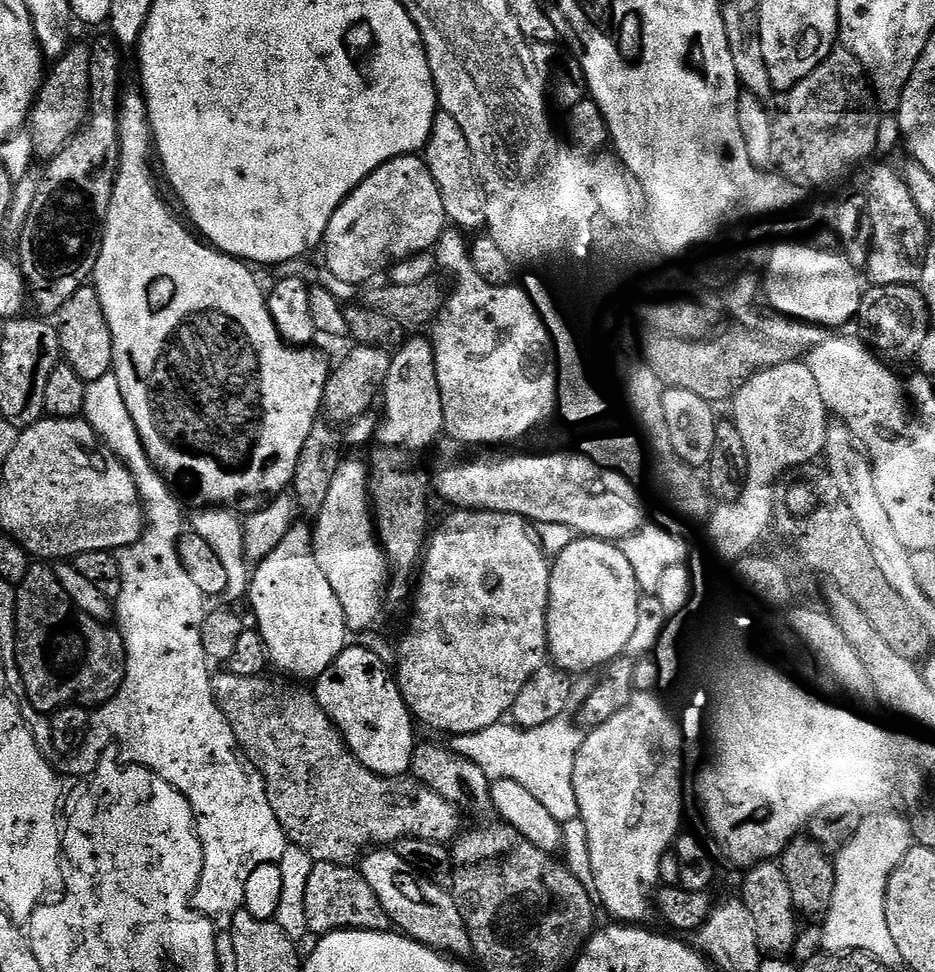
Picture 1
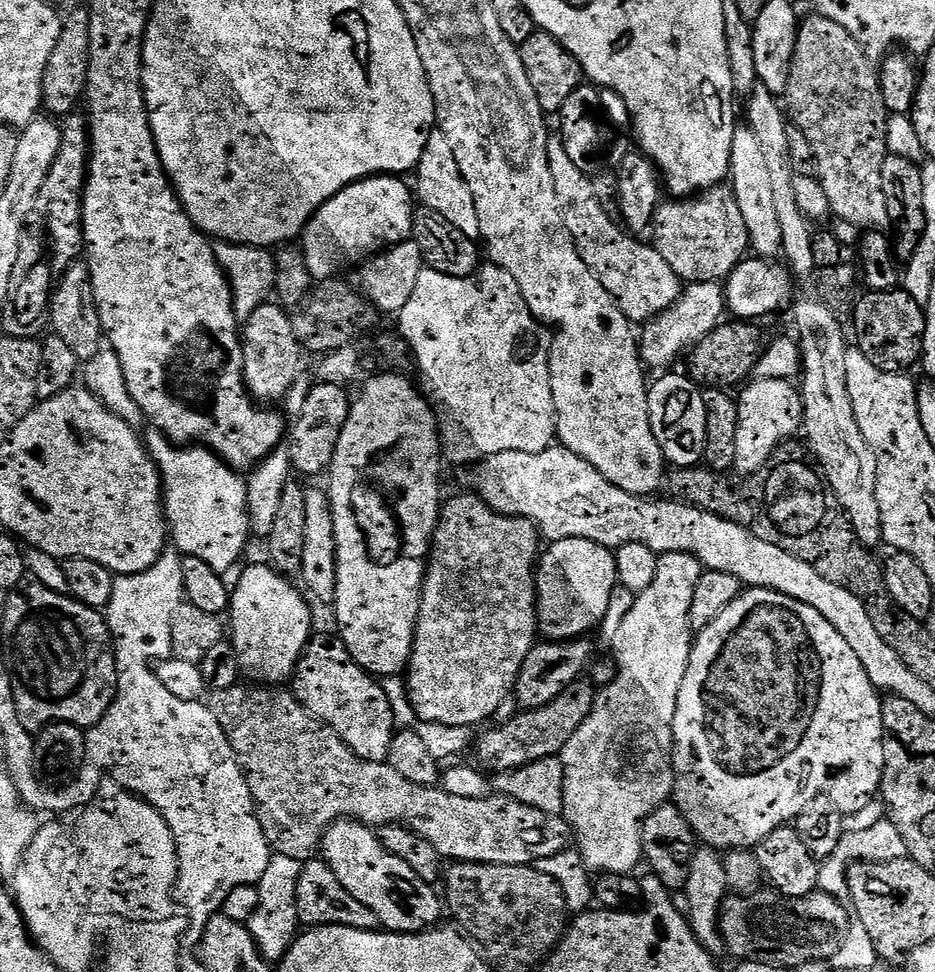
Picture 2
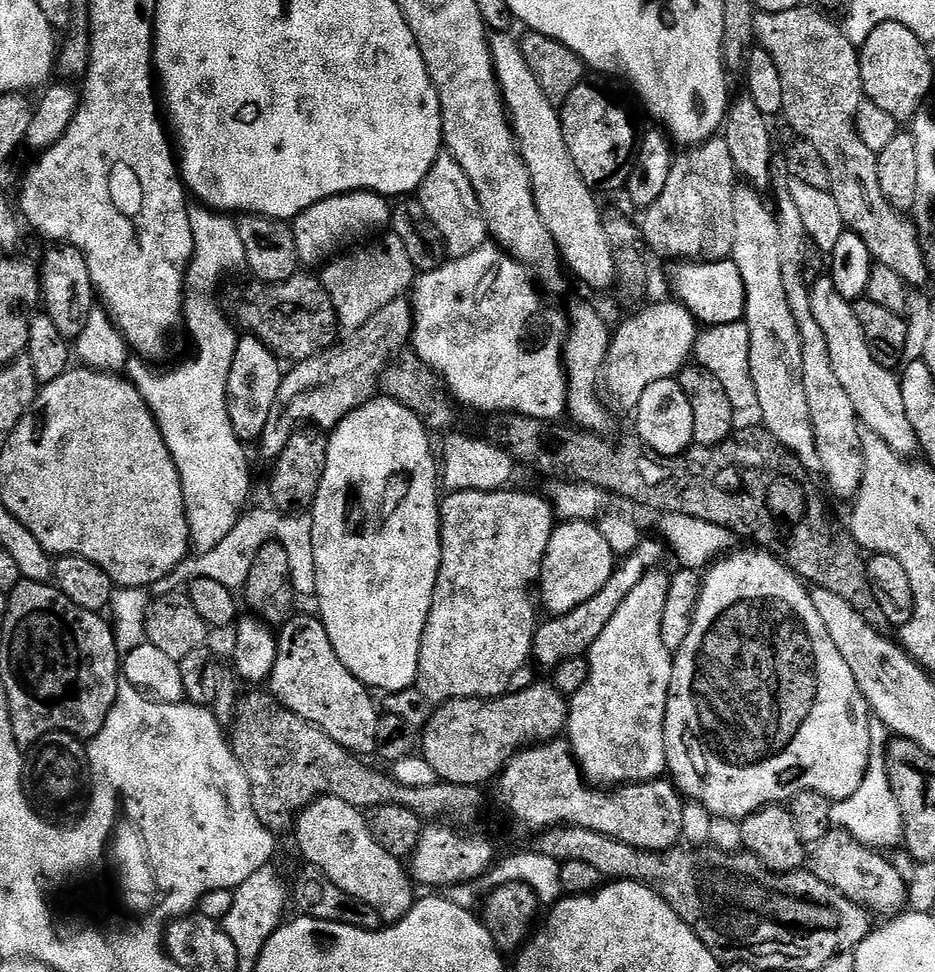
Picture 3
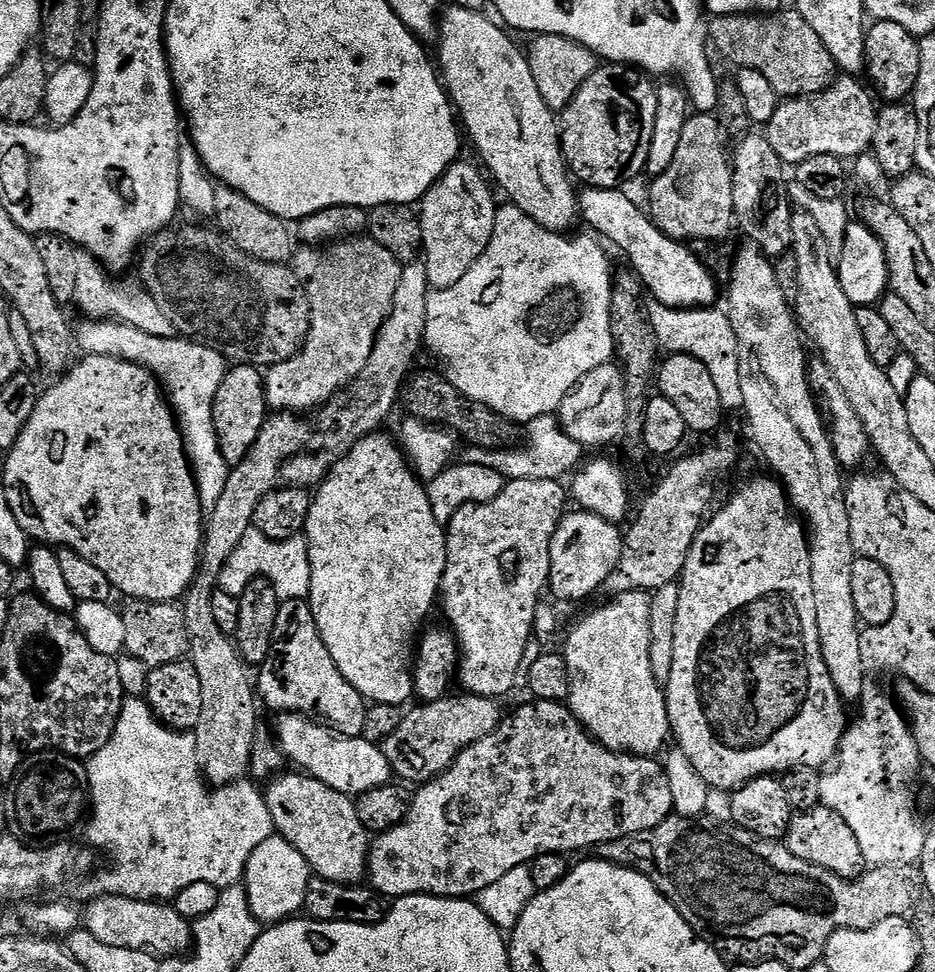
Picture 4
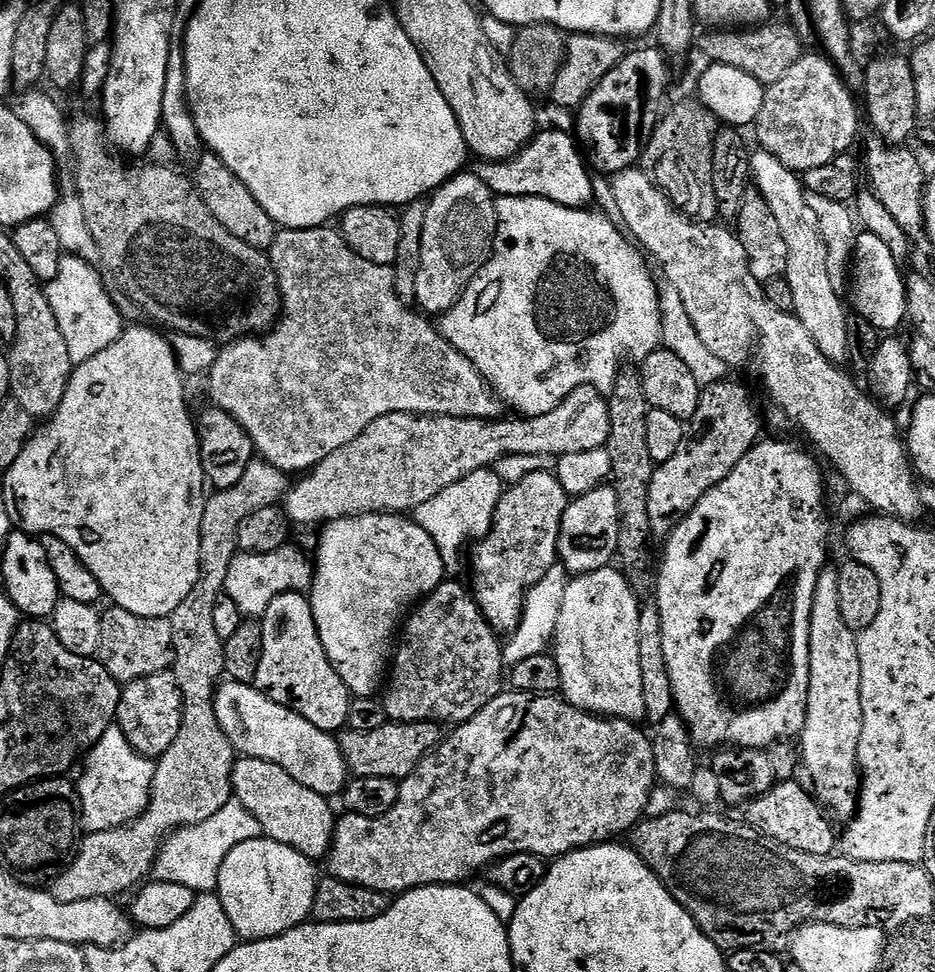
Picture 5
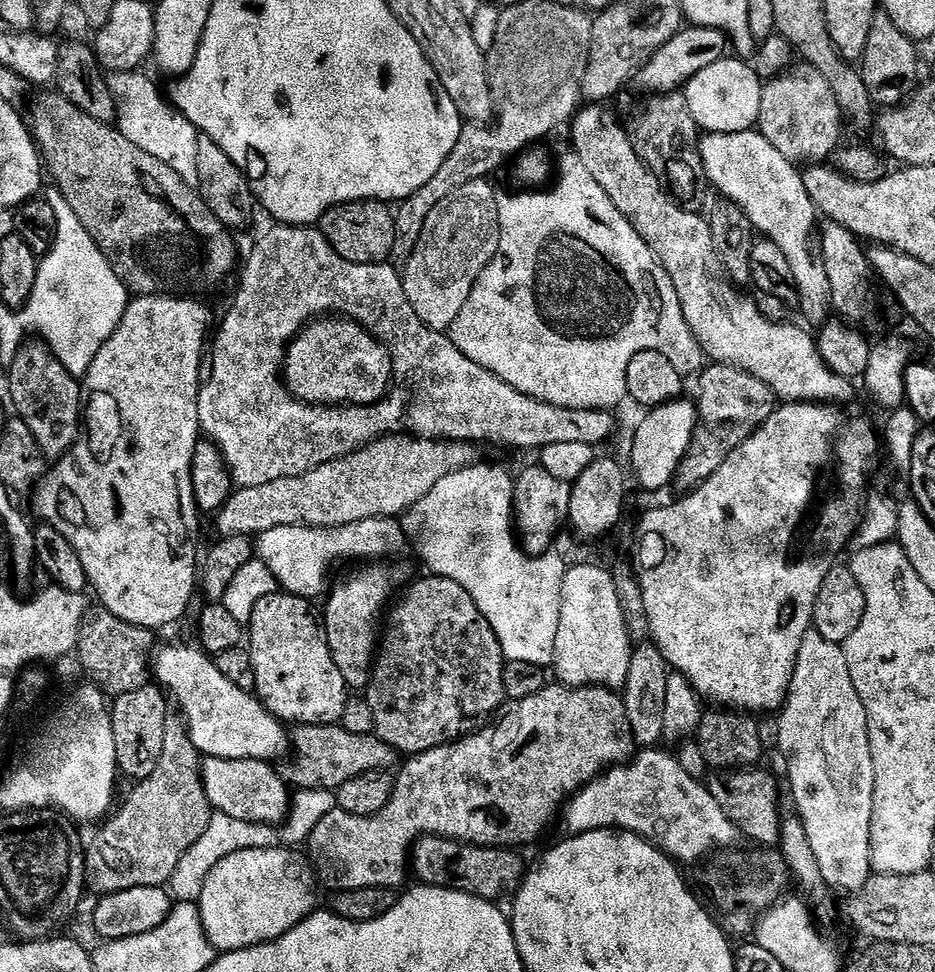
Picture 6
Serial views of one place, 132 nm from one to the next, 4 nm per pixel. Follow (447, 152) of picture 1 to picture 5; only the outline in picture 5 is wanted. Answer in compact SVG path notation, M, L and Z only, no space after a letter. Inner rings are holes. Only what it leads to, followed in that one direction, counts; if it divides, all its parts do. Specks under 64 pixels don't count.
M457 174L452 179L447 180L441 188L431 193L430 199L427 201L428 209L426 210L426 226L422 226L422 238L420 239L420 269L418 270L418 278L416 279L416 304L421 313L430 315L433 318L439 317L445 312L449 312L455 304L462 298L462 294L470 286L470 282L478 274L478 270L482 270L482 266L492 256L492 247L496 244L496 201L493 192L479 180L475 174Z

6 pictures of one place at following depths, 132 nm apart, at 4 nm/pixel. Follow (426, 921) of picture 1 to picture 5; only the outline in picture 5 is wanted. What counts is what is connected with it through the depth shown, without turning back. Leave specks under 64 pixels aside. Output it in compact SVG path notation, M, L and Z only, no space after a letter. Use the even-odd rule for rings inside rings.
M247 758L237 759L234 766L232 794L235 803L258 818L258 826L267 839L282 842L313 862L323 861L327 857L338 819L337 813L332 813L328 805L331 804L329 797L306 790L302 782L294 782L294 778L290 778L282 766L274 766L274 762Z

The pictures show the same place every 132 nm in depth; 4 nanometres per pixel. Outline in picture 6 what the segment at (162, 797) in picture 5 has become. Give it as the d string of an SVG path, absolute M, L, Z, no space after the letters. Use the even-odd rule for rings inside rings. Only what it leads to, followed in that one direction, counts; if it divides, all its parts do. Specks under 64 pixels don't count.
M169 719L162 758L150 778L139 781L120 813L86 848L86 884L96 894L134 890L138 886L163 888L178 870L178 862L202 838L214 809L204 789L202 754L196 749L183 719Z

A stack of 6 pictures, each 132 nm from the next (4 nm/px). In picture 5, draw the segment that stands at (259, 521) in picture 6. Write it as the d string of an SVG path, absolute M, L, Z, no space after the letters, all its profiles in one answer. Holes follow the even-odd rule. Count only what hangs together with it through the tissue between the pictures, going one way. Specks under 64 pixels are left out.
M589 384L586 386L582 386L578 390L574 390L571 392L567 398L564 399L558 406L554 406L554 410L550 410L550 414L542 414L541 416L525 416L523 418L512 418L516 420L508 420L509 418L501 418L498 420L475 420L474 418L454 418L453 416L415 416L414 414L410 414L409 412L395 412L394 414L386 414L382 418L378 418L374 422L370 422L370 426L366 426L366 430L362 430L362 434L358 434L358 438L354 438L354 442L350 442L346 446L342 446L342 450L334 450L334 454L330 454L330 458L326 458L322 461L318 467L312 469L306 475L303 475L299 480L300 482L296 483L296 481L289 487L289 491L284 499L284 509L288 515L289 521L291 523L304 524L306 526L310 526L312 524L317 524L317 526L328 523L332 520L340 520L342 517L354 517L361 516L364 513L376 513L376 512L394 512L397 514L406 514L412 511L423 504L423 502L428 502L430 499L434 498L434 495L440 494L442 490L446 490L447 486L452 486L455 482L461 481L462 478L468 477L472 473L485 471L491 469L493 465L499 460L503 460L505 458L559 458L565 456L566 454L579 454L581 450L598 450L599 448L605 447L607 440L610 438L610 414L608 413L608 401L601 394L601 392L596 389L590 387Z

